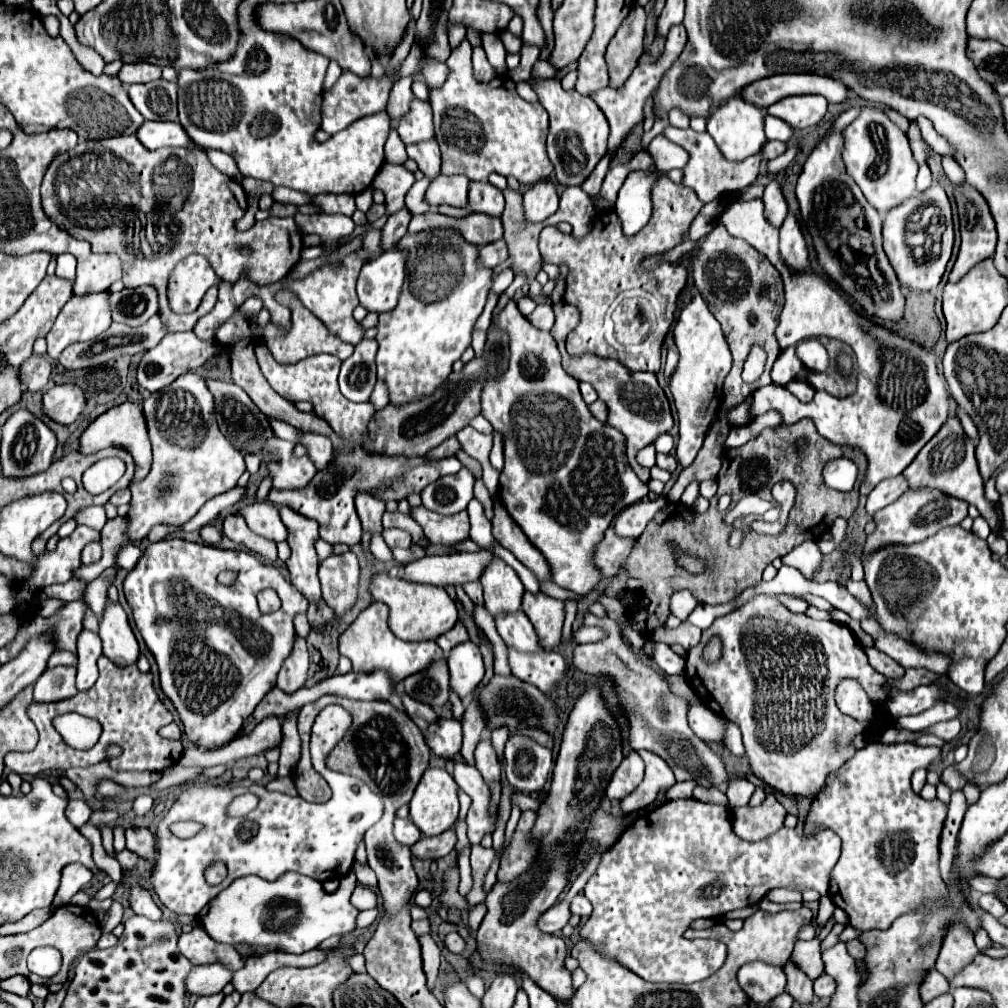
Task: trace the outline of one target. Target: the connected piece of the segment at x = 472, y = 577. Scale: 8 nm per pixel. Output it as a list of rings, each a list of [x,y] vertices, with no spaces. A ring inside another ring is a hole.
[[[490,551],[478,553],[450,553],[450,555],[426,555],[418,561],[408,563],[402,569],[402,579],[412,583],[426,583],[436,587],[464,585],[476,581],[484,567],[492,561]]]

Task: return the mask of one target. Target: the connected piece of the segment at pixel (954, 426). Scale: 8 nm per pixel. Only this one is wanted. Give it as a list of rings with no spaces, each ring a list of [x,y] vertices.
[[[956,417],[946,419],[940,433],[936,433],[936,437],[932,437],[932,441],[928,441],[928,445],[916,455],[916,461],[912,461],[912,465],[908,465],[908,469],[904,469],[902,475],[906,477],[910,489],[920,489],[920,487],[938,489],[944,495],[950,495],[950,497],[962,499],[970,505],[976,505],[980,515],[990,523],[992,533],[1000,533],[1000,521],[1002,521],[1000,509],[996,509],[996,505],[992,505],[984,499],[984,481],[978,473],[974,445],[966,443],[966,435]]]

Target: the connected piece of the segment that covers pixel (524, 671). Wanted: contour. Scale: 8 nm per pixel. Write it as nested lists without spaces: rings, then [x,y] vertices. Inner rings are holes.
[[[508,647],[508,663],[514,677],[536,685],[544,693],[554,691],[568,671],[568,665],[560,653],[544,649],[536,653],[522,653]]]

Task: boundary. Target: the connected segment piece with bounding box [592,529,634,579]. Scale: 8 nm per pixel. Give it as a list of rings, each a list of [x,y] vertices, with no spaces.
[[[612,529],[604,533],[604,539],[598,543],[596,553],[592,557],[596,563],[596,569],[600,569],[604,579],[622,571],[622,561],[632,551],[632,545],[634,545],[634,539],[618,537]]]

